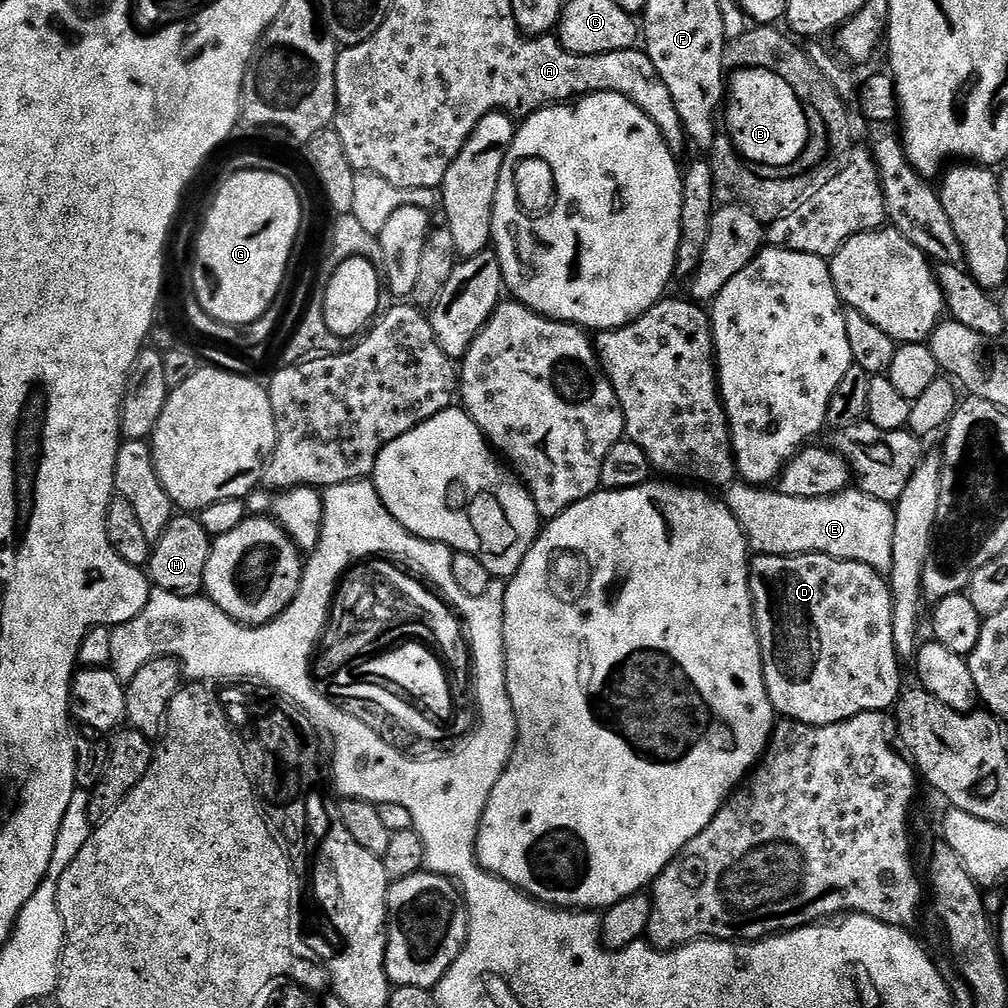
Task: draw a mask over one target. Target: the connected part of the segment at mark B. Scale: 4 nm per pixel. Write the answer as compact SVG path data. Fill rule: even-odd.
M761 68L733 71L726 84L726 112L727 108L727 135L745 161L785 167L802 154L807 144L804 105L778 74Z

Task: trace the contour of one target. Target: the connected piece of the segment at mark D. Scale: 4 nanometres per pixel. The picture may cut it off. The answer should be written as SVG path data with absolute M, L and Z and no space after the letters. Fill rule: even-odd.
M807 552L797 556L761 556L756 554L751 557L748 566L748 589L752 595L754 631L760 643L766 690L773 709L781 717L797 720L803 724L830 726L854 718L863 712L887 713L888 707L895 700L897 703L901 699L900 664L902 664L902 660L896 655L894 634L892 633L892 585L881 573L874 571L862 562L839 560L817 552Z

